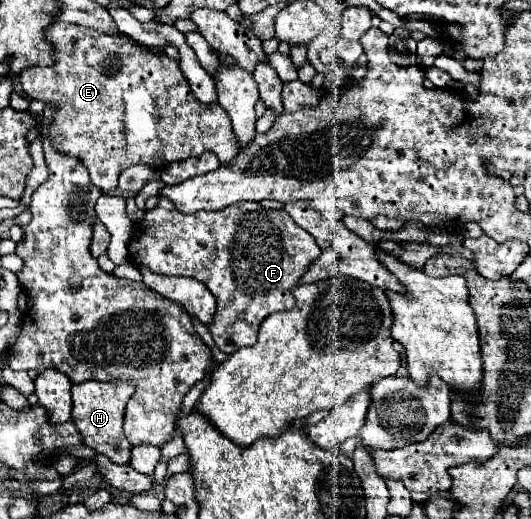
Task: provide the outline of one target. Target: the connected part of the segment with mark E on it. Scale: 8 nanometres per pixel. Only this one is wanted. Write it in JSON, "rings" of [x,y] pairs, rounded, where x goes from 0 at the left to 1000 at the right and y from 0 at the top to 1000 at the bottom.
{"rings":[[[94,44],[87,52],[87,75],[102,91],[102,125],[49,129],[38,141],[41,171],[53,187],[109,202],[109,222],[94,245],[102,283],[109,279],[109,291],[147,303],[162,318],[173,353],[196,372],[222,364],[226,333],[256,314],[309,326],[316,314],[399,291],[414,306],[414,318],[429,318],[448,299],[448,272],[441,272],[433,225],[426,225],[418,202],[380,202],[369,191],[335,114],[324,114],[313,102],[290,102],[290,91],[275,91],[234,64],[222,64],[222,71],[200,71],[200,64],[139,44]]]}

